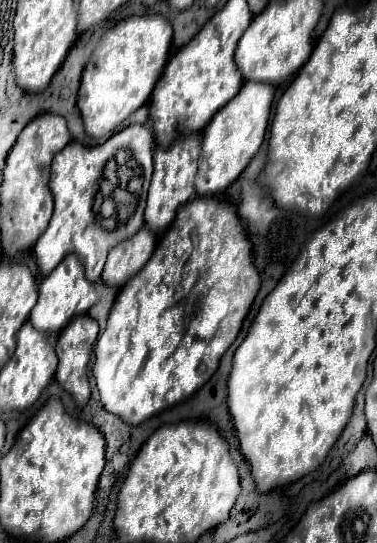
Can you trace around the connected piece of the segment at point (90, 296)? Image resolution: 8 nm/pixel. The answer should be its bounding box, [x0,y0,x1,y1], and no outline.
[30,254,98,332]

